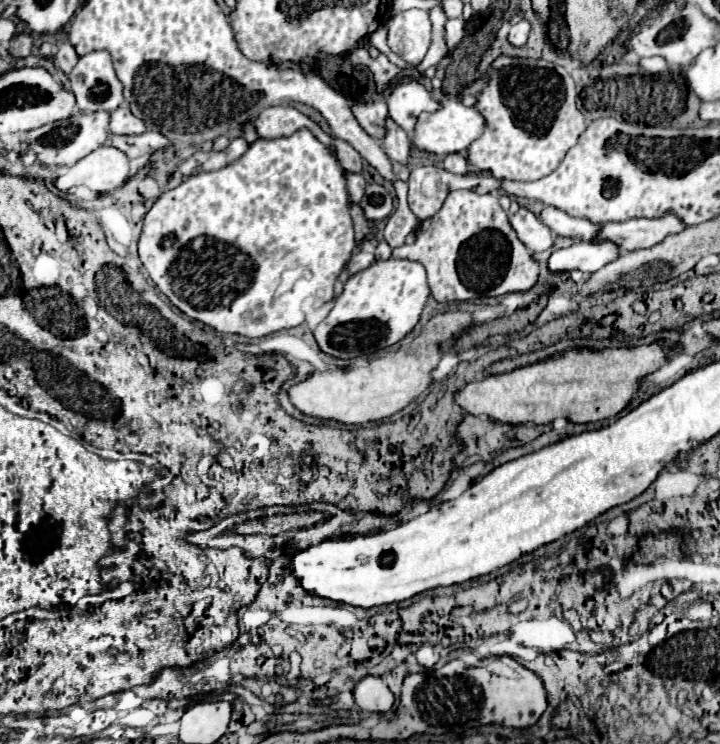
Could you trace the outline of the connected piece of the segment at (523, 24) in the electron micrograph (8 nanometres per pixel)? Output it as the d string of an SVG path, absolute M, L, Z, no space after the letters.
M520 20L518 24L514 24L514 26L510 28L508 42L510 42L512 46L518 46L518 48L522 48L522 46L526 46L528 32L530 32L530 24L528 24L526 20Z

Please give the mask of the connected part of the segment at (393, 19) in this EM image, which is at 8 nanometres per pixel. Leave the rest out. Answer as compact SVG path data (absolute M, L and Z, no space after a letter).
M406 10L396 12L386 22L388 28L388 46L404 62L416 66L428 52L432 22L426 10Z

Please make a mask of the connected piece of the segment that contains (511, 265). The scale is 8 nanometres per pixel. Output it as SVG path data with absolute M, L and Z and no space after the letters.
M454 190L448 194L444 206L440 208L438 214L434 214L430 218L430 228L420 228L416 232L416 242L412 246L400 246L400 248L394 248L392 252L394 258L400 258L400 260L416 260L424 266L426 270L426 276L428 276L428 286L430 286L430 292L432 296L438 300L438 302L454 302L454 300L472 300L472 298L480 298L480 296L502 296L502 294L508 294L508 292L524 292L524 290L530 290L534 284L536 284L536 278L538 278L538 262L532 258L532 252L514 236L514 230L510 228L508 224L508 216L506 212L500 208L498 204L498 196L496 194L476 194L474 190Z

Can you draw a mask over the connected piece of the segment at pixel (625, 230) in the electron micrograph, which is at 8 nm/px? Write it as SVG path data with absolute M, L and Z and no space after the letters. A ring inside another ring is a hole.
M666 214L662 218L634 218L622 224L602 224L598 240L614 240L622 252L634 252L642 248L652 248L670 234L678 234L686 224L674 216Z

